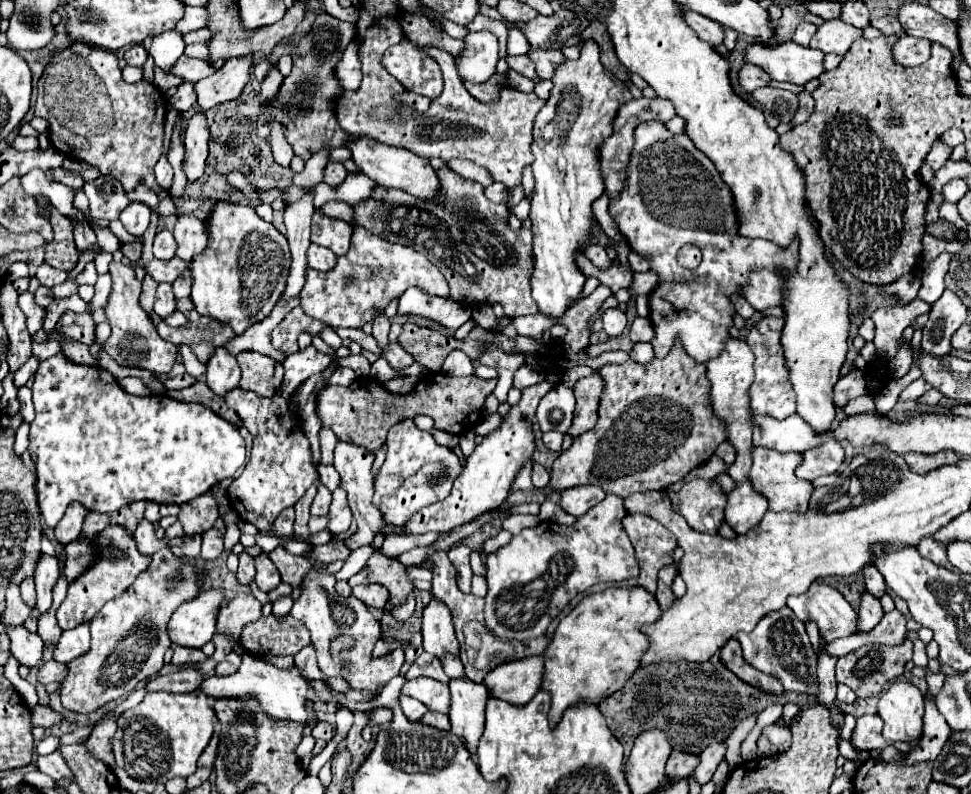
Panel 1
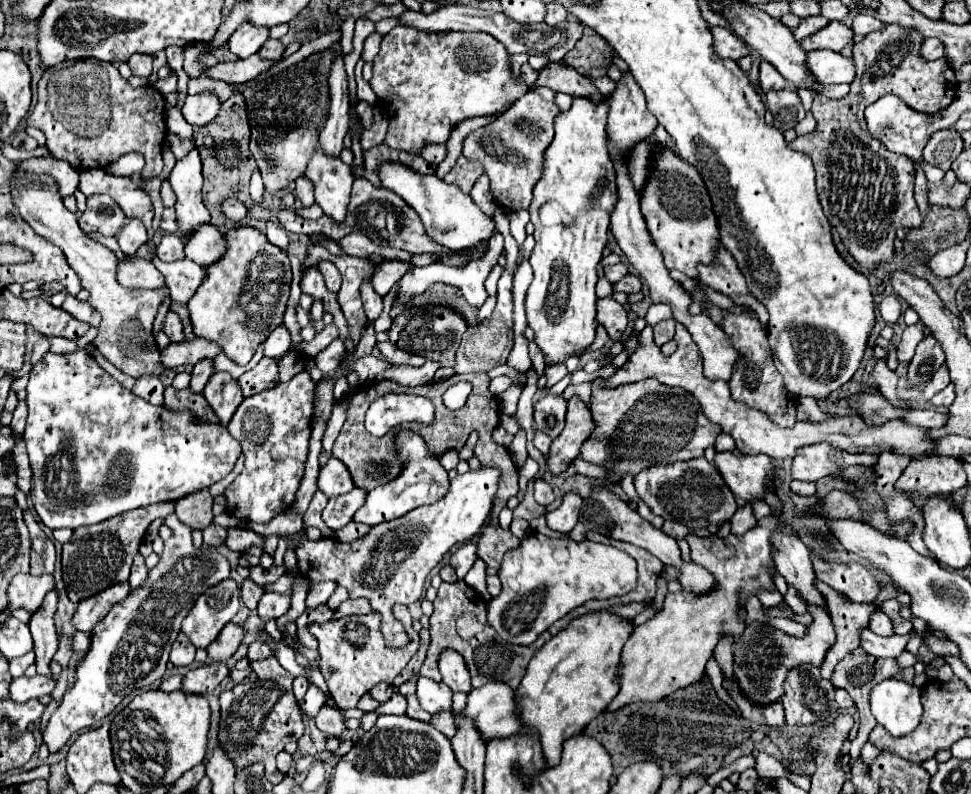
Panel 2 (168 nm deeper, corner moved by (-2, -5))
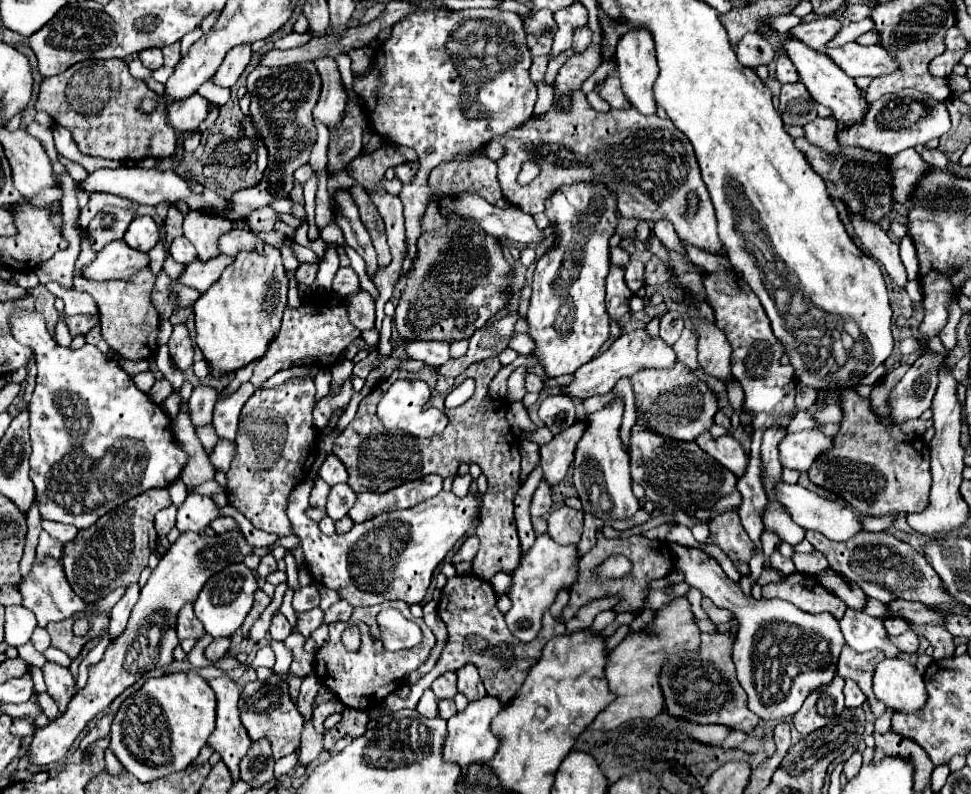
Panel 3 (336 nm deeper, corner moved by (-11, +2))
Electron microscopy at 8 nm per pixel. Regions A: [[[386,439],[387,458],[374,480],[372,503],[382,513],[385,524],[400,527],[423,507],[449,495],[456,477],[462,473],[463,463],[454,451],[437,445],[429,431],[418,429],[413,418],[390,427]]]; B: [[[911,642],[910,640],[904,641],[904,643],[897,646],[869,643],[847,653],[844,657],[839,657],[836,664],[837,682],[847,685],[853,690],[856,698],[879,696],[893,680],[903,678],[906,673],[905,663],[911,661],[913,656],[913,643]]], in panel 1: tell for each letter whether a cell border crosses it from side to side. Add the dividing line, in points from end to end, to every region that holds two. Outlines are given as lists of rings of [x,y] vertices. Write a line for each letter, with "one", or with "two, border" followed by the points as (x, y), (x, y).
A: one
B: one

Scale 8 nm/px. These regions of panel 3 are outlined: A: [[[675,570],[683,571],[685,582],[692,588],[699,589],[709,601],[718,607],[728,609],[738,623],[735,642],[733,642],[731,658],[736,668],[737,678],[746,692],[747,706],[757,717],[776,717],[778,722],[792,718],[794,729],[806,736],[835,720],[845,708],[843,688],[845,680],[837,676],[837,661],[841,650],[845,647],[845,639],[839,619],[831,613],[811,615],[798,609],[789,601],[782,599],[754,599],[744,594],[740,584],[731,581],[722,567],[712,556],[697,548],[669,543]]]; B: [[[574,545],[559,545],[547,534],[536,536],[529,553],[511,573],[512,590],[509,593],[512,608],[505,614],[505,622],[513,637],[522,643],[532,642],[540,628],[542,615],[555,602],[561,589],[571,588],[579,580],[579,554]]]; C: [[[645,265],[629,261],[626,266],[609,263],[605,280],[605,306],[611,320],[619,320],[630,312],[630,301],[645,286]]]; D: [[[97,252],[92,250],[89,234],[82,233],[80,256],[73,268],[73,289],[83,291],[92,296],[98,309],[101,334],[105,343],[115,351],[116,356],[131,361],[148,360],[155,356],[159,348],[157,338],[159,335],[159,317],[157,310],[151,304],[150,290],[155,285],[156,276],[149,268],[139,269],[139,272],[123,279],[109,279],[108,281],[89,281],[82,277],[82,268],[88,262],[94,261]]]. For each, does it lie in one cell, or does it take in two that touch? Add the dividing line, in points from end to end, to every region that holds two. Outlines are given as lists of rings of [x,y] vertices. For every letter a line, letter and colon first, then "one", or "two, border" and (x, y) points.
A: two, border (836, 675), (829, 684), (815, 689), (791, 717)
B: one
C: two, border (625, 266), (624, 280), (633, 294)
D: one

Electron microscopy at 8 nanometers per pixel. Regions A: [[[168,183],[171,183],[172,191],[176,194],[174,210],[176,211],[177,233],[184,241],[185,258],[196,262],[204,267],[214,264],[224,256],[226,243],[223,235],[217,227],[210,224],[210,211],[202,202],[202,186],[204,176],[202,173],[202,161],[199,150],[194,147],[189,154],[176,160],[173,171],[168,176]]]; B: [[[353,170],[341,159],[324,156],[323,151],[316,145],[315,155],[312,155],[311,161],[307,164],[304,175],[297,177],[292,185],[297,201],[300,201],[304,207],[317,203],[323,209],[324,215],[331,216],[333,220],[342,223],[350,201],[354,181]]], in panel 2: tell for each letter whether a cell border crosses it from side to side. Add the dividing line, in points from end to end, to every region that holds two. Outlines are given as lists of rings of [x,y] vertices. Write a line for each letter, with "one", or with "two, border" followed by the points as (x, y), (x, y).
A: two, border (209, 223), (206, 222), (197, 226), (185, 238)
B: two, border (304, 174), (313, 185), (313, 198), (315, 202)

